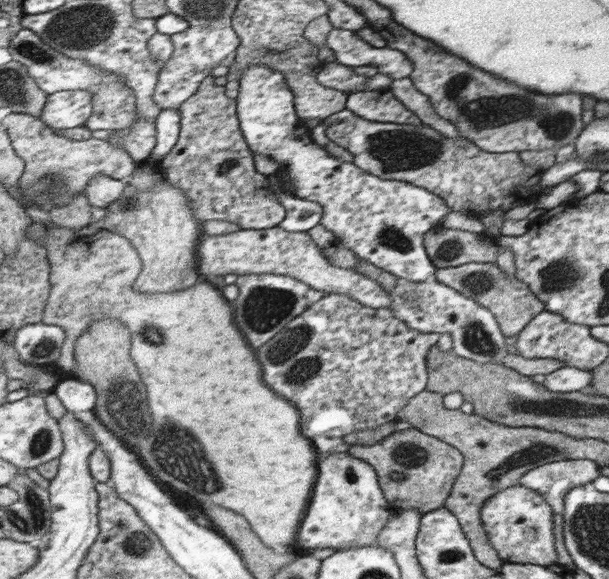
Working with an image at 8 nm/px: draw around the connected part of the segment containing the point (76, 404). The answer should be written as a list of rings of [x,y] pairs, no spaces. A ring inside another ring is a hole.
[[[80,378],[66,379],[54,390],[69,412],[96,411],[99,392],[93,383]]]

